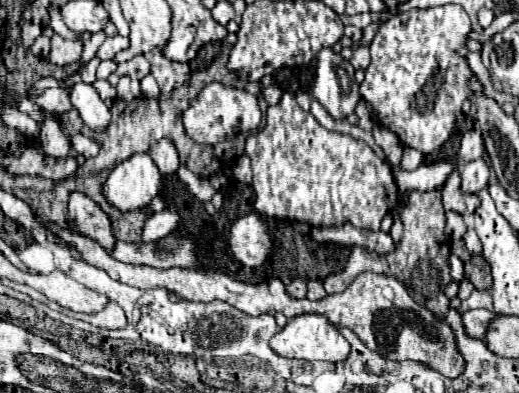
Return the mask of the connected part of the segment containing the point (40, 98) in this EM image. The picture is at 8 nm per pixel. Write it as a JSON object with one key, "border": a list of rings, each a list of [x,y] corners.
{"border":[[[31,87],[27,91],[27,99],[33,101],[35,105],[51,111],[51,113],[65,113],[71,109],[71,101],[69,101],[69,95],[65,89],[61,87],[55,87],[55,89],[45,89],[41,93],[35,93],[35,89]]]}

